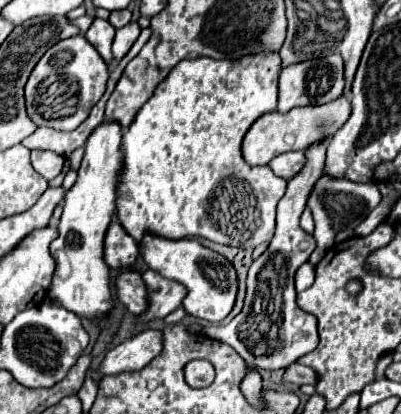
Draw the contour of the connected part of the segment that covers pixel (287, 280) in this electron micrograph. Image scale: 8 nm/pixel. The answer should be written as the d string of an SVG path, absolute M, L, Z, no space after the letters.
M320 140L320 144L312 144L312 148L304 150L306 164L288 182L288 190L284 198L278 202L278 214L276 214L276 234L266 248L266 252L252 262L246 278L246 298L242 312L224 328L212 326L210 332L202 328L202 334L214 340L224 340L230 344L250 366L256 368L286 368L296 358L312 352L318 346L318 332L316 332L316 318L296 304L296 290L294 290L294 274L296 270L308 262L312 250L316 248L316 242L310 234L306 234L298 218L304 212L308 194L314 186L314 182L320 178L324 170L324 156L330 140Z

